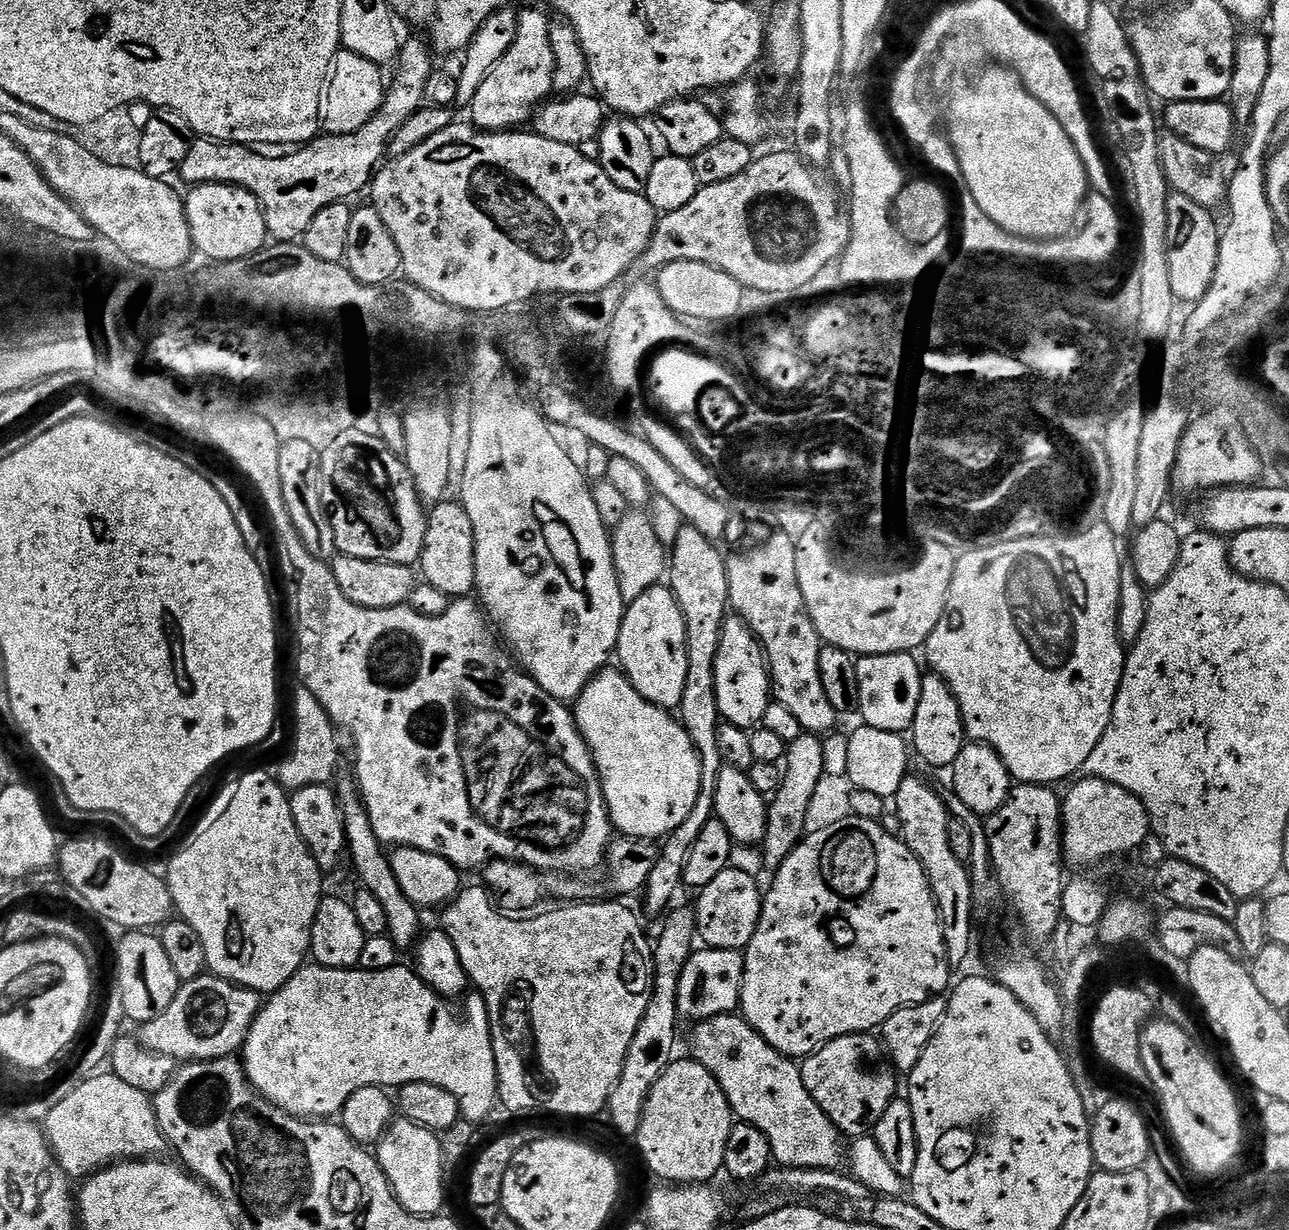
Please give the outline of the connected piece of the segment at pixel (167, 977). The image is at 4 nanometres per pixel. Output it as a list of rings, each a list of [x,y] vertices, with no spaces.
[[[129,931],[116,948],[116,984],[122,994],[122,1006],[129,1021],[137,1020],[143,1026],[158,1014],[162,1014],[174,1002],[181,986],[181,978],[175,973],[166,956],[161,941],[147,931]]]

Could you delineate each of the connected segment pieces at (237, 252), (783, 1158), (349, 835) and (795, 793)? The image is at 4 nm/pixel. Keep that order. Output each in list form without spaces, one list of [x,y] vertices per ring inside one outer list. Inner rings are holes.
[[[201,184],[193,187],[184,200],[184,213],[190,226],[195,251],[209,256],[209,261],[244,260],[261,251],[269,239],[264,211],[245,188],[230,184]]]
[[[729,1014],[726,1016],[715,1016],[709,1020],[701,1020],[695,1025],[696,1028],[692,1032],[692,1052],[691,1059],[697,1060],[702,1066],[706,1066],[706,1070],[712,1072],[712,1076],[722,1086],[722,1090],[728,1099],[728,1105],[732,1107],[733,1117],[737,1121],[745,1124],[753,1124],[758,1130],[762,1130],[762,1134],[766,1134],[766,1138],[772,1147],[772,1159],[777,1165],[785,1168],[809,1168],[810,1170],[836,1170],[841,1167],[840,1163],[845,1163],[846,1148],[839,1144],[842,1140],[842,1134],[830,1122],[830,1118],[818,1106],[818,1102],[814,1102],[814,1098],[810,1094],[810,1090],[806,1090],[806,1086],[802,1082],[802,1074],[800,1073],[800,1064],[791,1056],[784,1056],[778,1050],[774,1050],[774,1046],[770,1046],[770,1042],[766,1042],[766,1038],[762,1038],[762,1034],[758,1034],[758,1030],[754,1030],[748,1025],[747,1020],[740,1014]]]
[[[349,778],[338,784],[338,795],[342,814],[346,822],[346,838],[348,839],[347,855],[350,857],[350,864],[356,867],[356,876],[361,880],[363,891],[374,894],[378,902],[386,909],[386,920],[388,922],[388,936],[395,942],[397,948],[401,950],[411,949],[419,941],[422,935],[420,928],[421,909],[402,894],[402,886],[398,886],[398,878],[394,878],[392,861],[385,845],[380,843],[380,839],[374,834],[370,826],[368,811],[364,809],[364,801],[360,799],[358,784],[355,779]]]
[[[804,733],[788,745],[785,753],[783,788],[771,799],[768,807],[767,834],[760,849],[766,867],[777,868],[793,852],[806,834],[806,816],[816,786],[826,773],[826,754],[823,740],[815,733]]]

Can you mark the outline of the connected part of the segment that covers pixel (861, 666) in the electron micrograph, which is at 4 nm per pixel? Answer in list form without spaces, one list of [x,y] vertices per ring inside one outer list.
[[[895,652],[894,654],[878,654],[877,656],[862,656],[856,661],[858,670],[858,698],[860,706],[858,716],[863,723],[877,730],[896,733],[907,733],[914,722],[914,714],[918,714],[918,698],[922,698],[922,682],[924,676],[920,672],[917,657],[911,652]]]

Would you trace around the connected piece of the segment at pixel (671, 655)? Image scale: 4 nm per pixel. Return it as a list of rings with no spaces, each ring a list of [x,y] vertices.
[[[668,586],[652,587],[624,609],[615,655],[628,681],[651,704],[679,709],[688,681],[688,627],[680,600]]]

